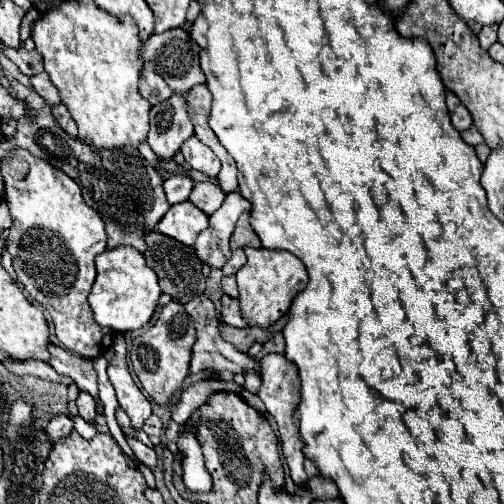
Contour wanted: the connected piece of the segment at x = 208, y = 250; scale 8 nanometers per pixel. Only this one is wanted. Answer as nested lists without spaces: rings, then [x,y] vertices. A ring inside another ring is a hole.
[[[234,191],[228,193],[222,207],[210,215],[208,229],[202,231],[194,243],[196,257],[202,263],[208,263],[214,269],[222,269],[222,265],[230,259],[232,251],[228,247],[228,239],[242,211],[250,211],[250,203],[238,191]]]

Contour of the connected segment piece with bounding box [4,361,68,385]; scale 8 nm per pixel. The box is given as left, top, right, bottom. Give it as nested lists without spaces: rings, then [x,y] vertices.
[[[4,361],[4,365],[12,373],[16,373],[16,375],[34,375],[34,377],[40,377],[40,379],[46,379],[46,381],[56,381],[56,383],[66,383],[68,385],[68,377],[60,377],[44,361],[26,361],[26,363],[20,363],[20,361]]]

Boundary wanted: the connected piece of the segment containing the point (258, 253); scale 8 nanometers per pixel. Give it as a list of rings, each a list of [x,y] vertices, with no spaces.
[[[244,249],[248,261],[236,273],[238,289],[240,289],[240,313],[248,321],[248,325],[270,327],[276,323],[290,307],[296,293],[300,293],[308,283],[306,267],[292,253],[272,253],[268,249]]]

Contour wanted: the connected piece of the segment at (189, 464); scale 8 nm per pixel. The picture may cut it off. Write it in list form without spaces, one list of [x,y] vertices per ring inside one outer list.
[[[192,431],[180,433],[180,439],[176,441],[178,449],[184,453],[184,485],[194,493],[206,493],[212,489],[212,479],[204,467],[202,459],[202,447],[200,441],[194,437]]]

